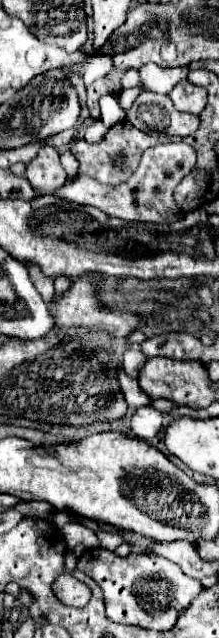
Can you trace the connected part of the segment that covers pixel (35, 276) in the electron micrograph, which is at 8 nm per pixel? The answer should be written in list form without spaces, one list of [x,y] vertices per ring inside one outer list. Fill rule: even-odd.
[[[28,266],[28,272],[30,272],[30,278],[32,278],[36,290],[42,294],[42,298],[48,304],[52,304],[54,298],[56,298],[56,294],[54,294],[54,280],[44,276],[44,274],[38,274],[38,270],[34,270],[34,266]]]

